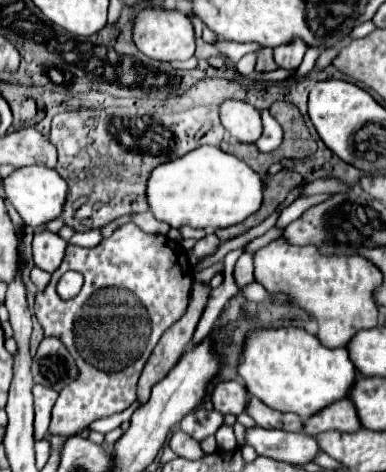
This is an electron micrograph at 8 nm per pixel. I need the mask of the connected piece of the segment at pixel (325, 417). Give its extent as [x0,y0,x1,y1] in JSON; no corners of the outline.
[303,398,359,436]

